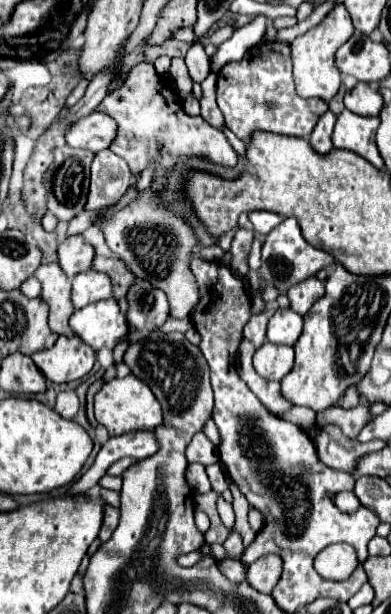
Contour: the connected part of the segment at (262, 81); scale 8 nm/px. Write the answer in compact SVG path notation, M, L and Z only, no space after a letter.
M264 42L256 52L246 54L240 62L230 62L218 72L218 108L226 126L240 138L248 140L252 132L266 130L276 134L310 138L320 114L328 104L320 98L300 98L292 80L290 44Z

